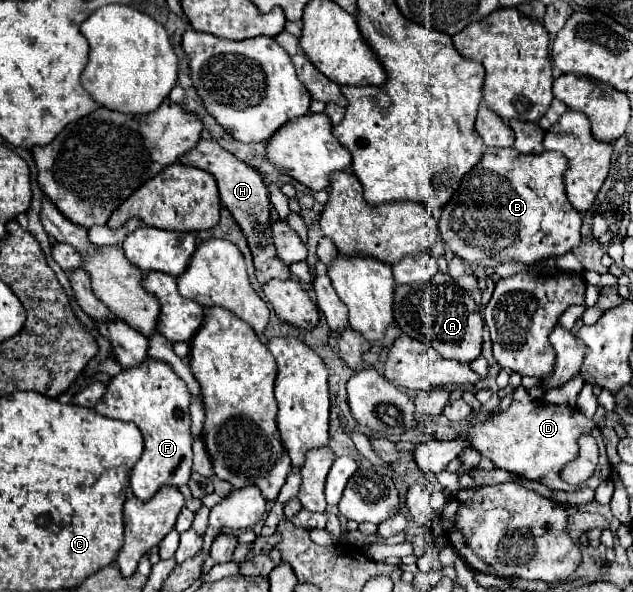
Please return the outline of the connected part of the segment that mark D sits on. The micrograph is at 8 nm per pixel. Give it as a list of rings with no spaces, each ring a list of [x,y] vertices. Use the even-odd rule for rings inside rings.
[[[519,386],[519,388],[515,388],[513,404],[507,410],[495,414],[493,420],[479,424],[473,430],[469,430],[467,438],[469,438],[471,446],[481,452],[481,456],[495,462],[495,468],[513,472],[517,476],[525,476],[529,480],[537,480],[537,482],[549,486],[551,490],[575,492],[575,490],[581,490],[583,486],[595,488],[599,484],[599,478],[603,482],[611,474],[611,464],[607,462],[605,446],[599,440],[599,452],[601,452],[599,466],[587,482],[583,482],[579,486],[569,486],[559,476],[559,472],[565,468],[565,464],[569,464],[577,458],[579,438],[583,434],[591,434],[593,426],[595,426],[595,422],[591,418],[587,418],[579,408],[557,406],[557,404],[537,406],[533,400],[529,400],[527,390],[523,386]]]

